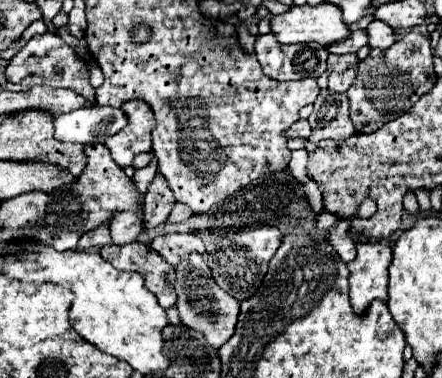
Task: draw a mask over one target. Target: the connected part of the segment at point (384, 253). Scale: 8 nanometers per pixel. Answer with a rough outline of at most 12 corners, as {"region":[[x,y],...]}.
{"region":[[356,243],[348,263],[350,301],[364,315],[388,299],[392,249]]}

